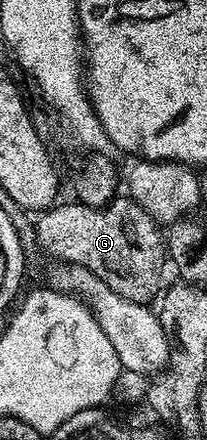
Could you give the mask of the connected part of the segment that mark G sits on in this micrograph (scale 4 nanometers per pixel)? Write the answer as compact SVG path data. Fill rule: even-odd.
M115 198L101 208L73 203L51 206L37 217L39 246L51 252L55 261L79 264L92 270L92 274L96 274L100 282L108 282L116 294L129 300L150 302L162 260L164 264L168 256L158 221L129 198Z

